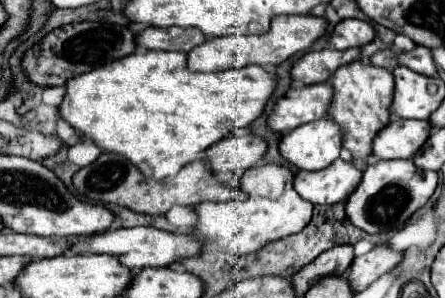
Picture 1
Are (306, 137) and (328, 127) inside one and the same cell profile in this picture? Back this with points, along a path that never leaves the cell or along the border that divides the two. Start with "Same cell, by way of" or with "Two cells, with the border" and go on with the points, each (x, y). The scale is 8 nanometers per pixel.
Same cell, by way of (317, 133)

